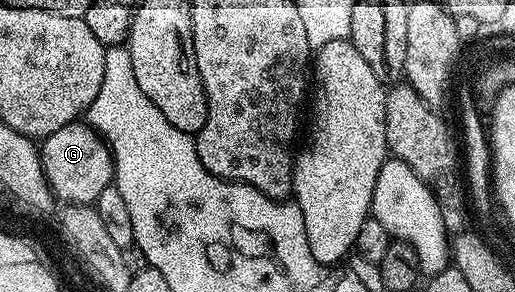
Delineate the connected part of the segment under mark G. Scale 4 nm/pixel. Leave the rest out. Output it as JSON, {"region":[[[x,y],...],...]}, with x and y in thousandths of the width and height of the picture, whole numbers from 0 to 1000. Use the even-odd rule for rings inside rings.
{"region":[[[150,414],[113,442],[113,455],[97,455],[76,493],[78,548],[82,572],[93,579],[93,606],[101,620],[101,637],[115,671],[142,682],[148,702],[184,699],[190,661],[198,647],[219,637],[221,562],[217,555],[217,510],[202,486],[192,449],[184,435],[163,414]]]}

